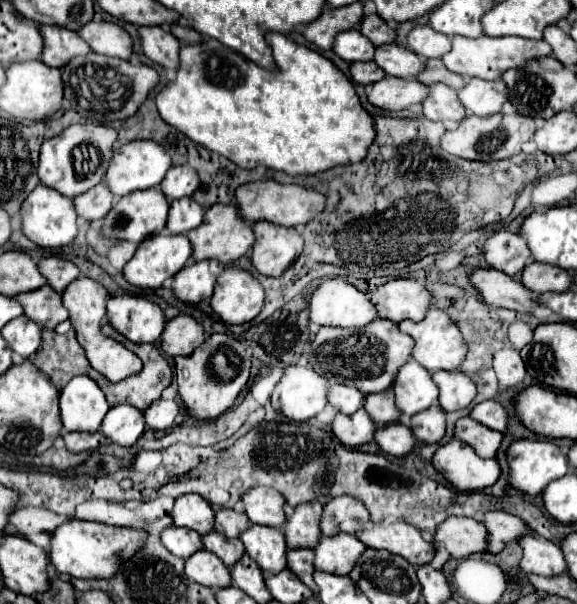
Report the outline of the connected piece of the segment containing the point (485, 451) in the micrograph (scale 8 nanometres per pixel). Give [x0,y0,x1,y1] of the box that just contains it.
[453,418,503,458]

